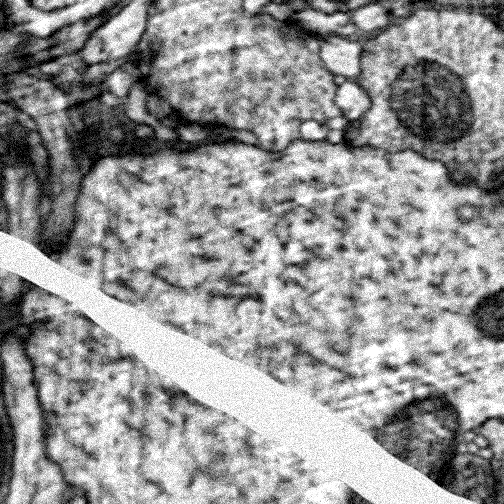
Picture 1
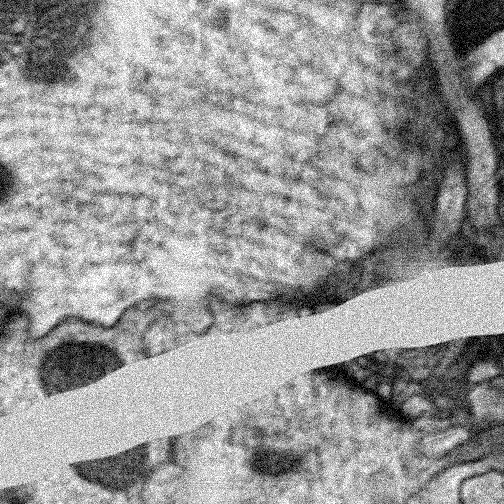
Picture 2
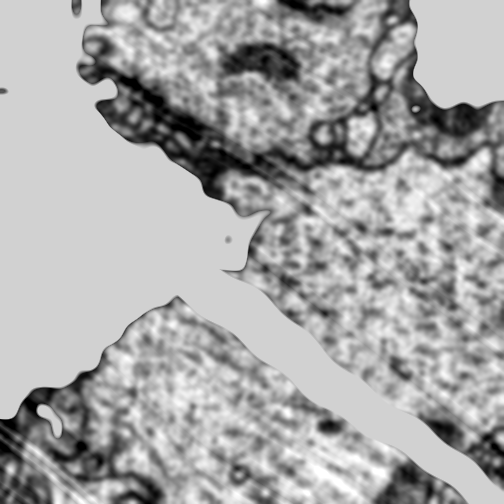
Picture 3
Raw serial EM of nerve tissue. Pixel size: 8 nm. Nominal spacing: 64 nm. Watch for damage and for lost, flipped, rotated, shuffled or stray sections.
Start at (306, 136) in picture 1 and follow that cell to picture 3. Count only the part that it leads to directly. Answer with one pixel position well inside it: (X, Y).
(322, 137)

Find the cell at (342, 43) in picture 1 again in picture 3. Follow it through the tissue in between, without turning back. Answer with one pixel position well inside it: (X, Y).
(402, 41)

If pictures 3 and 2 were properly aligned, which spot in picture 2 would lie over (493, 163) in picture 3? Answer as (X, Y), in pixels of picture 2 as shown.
(26, 326)

